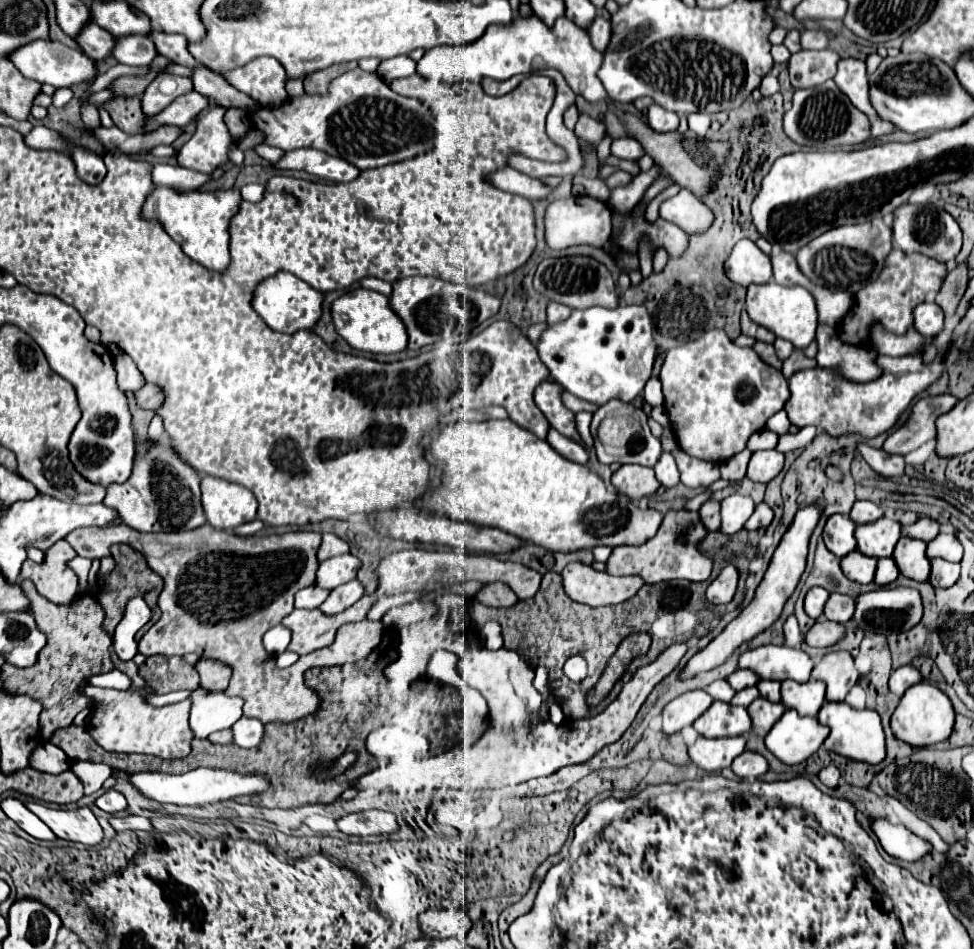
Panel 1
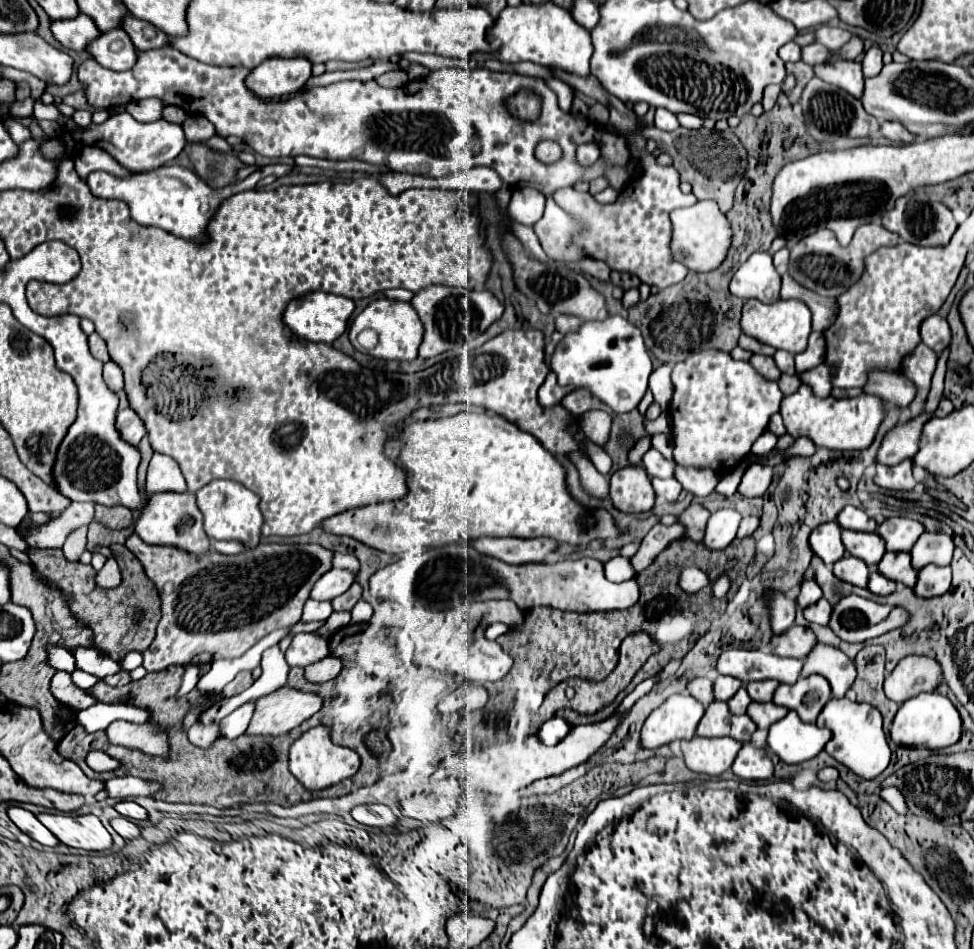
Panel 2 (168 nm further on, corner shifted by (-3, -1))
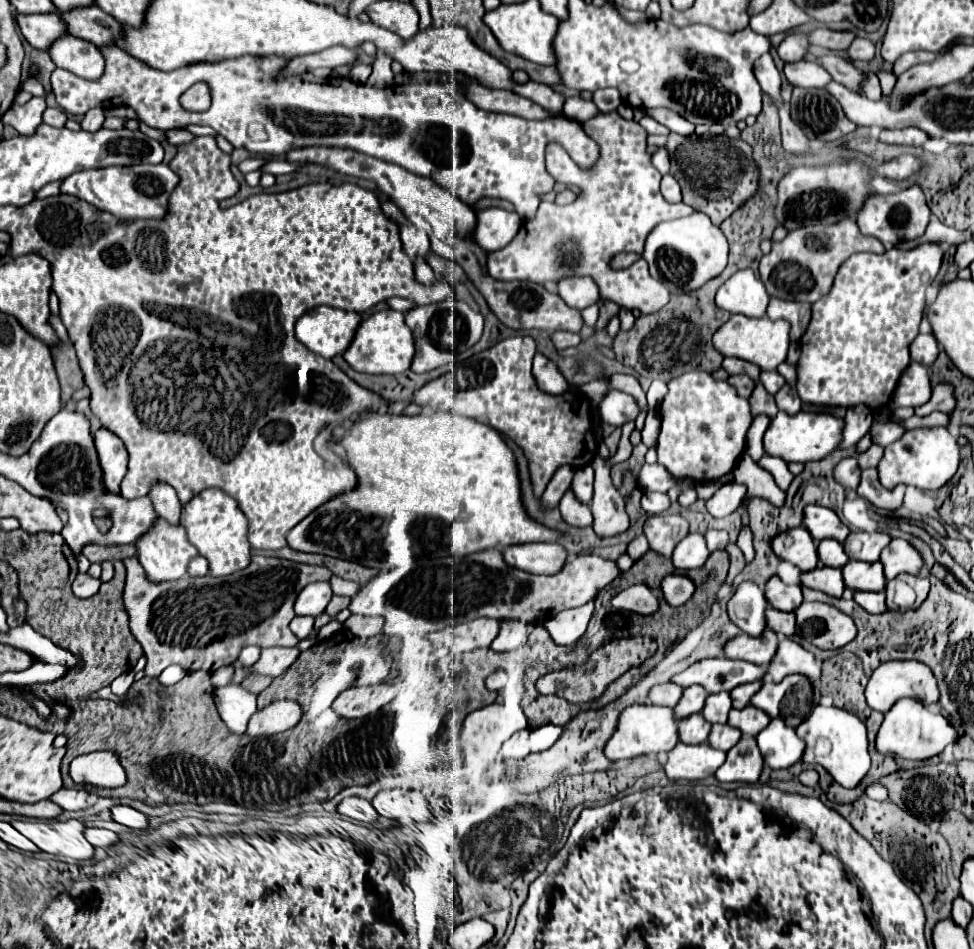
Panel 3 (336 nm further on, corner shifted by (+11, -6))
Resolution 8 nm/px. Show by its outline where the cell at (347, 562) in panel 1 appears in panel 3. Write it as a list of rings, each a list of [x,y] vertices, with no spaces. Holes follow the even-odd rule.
[[[326,581],[310,583],[300,591],[300,595],[296,599],[296,605],[294,605],[294,611],[296,611],[296,615],[318,617],[326,609],[330,597],[332,597],[332,589]]]

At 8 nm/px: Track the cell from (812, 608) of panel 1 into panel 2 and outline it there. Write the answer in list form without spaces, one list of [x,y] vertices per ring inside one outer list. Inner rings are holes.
[[[802,580],[800,582],[800,594],[796,596],[796,602],[800,608],[806,608],[822,598],[822,590],[814,580]]]

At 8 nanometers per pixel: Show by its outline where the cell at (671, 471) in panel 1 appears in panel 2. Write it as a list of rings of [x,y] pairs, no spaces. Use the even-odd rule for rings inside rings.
[[[654,478],[652,480],[652,488],[654,488],[656,496],[660,500],[664,500],[664,502],[676,502],[678,494],[682,492],[682,486],[678,484],[676,478],[670,478],[670,480],[658,480],[658,478]]]

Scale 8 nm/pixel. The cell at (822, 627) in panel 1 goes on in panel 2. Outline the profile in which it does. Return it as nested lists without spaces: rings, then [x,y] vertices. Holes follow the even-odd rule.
[[[794,626],[788,628],[784,634],[772,636],[772,652],[776,656],[790,656],[790,658],[804,658],[810,652],[810,646],[816,644],[816,638],[810,628]]]

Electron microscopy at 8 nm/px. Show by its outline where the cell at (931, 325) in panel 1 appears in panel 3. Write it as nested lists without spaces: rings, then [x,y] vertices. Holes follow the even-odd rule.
[[[920,333],[910,345],[912,361],[922,363],[922,365],[932,365],[936,361],[938,353],[940,353],[938,341],[936,341],[936,337],[932,333]]]

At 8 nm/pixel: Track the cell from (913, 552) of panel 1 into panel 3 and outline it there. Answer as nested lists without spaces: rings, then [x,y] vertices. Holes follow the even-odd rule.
[[[850,561],[842,567],[844,583],[852,591],[884,591],[886,577],[884,567],[880,561],[876,563],[862,563],[862,561]]]

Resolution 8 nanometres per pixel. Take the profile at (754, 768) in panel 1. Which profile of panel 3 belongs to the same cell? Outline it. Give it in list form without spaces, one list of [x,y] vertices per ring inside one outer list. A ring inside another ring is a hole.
[[[742,737],[730,751],[724,765],[716,771],[720,783],[756,783],[762,771],[762,755],[754,737]]]

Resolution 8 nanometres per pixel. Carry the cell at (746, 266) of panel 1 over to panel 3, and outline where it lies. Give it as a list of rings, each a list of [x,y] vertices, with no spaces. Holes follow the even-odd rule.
[[[740,269],[718,289],[716,305],[730,313],[762,317],[768,307],[768,293],[752,269]]]

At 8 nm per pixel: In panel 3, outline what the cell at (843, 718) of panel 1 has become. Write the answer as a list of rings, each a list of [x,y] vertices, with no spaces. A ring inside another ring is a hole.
[[[818,705],[806,721],[796,727],[796,733],[806,741],[804,763],[822,765],[842,787],[856,787],[870,769],[870,753],[868,753],[868,737],[866,725],[852,711],[838,707],[822,707]]]

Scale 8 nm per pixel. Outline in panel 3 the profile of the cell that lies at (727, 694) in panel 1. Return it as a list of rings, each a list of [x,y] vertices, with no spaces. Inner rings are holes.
[[[664,683],[664,685],[656,685],[650,691],[650,701],[656,705],[666,705],[666,707],[676,707],[676,701],[680,701],[684,687],[676,685],[676,683]]]

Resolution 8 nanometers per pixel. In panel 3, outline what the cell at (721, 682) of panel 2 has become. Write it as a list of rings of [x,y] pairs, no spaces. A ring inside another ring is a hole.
[[[702,685],[686,687],[680,703],[674,707],[674,717],[684,719],[684,717],[688,717],[692,713],[700,713],[700,709],[704,709],[706,699],[708,699],[708,691]]]

